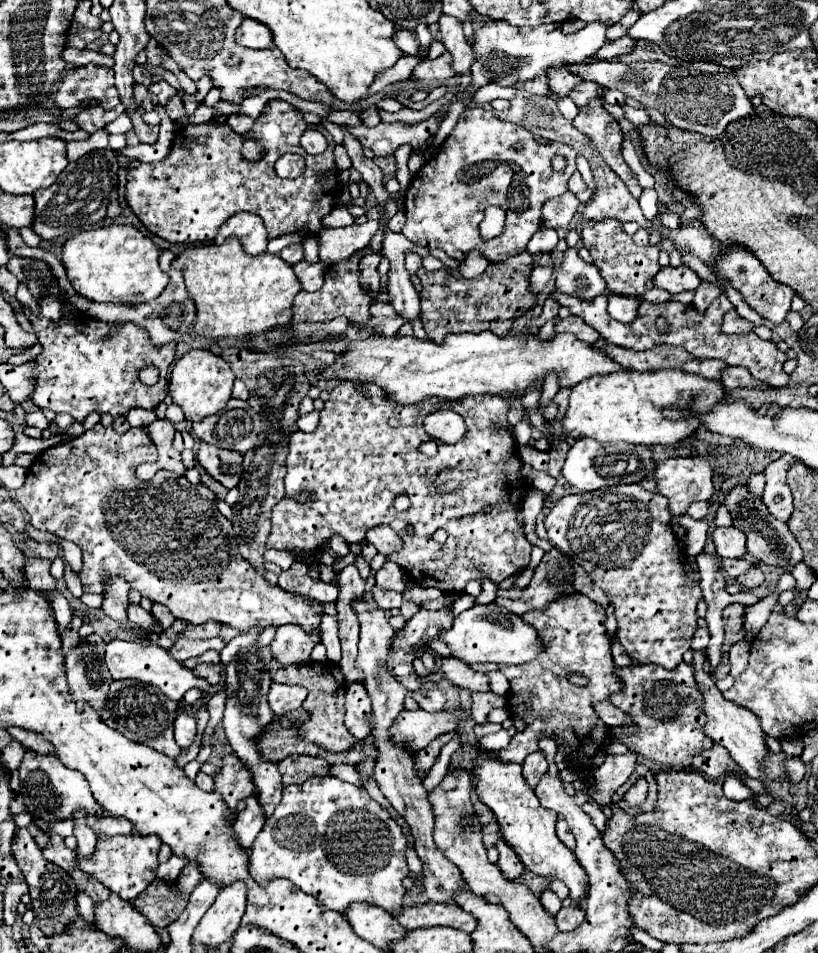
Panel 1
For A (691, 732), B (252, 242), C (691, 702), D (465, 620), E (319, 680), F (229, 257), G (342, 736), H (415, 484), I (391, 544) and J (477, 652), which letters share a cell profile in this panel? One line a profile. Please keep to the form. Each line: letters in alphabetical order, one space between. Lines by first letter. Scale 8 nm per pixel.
A C
B
D J
E G
F
H
I

